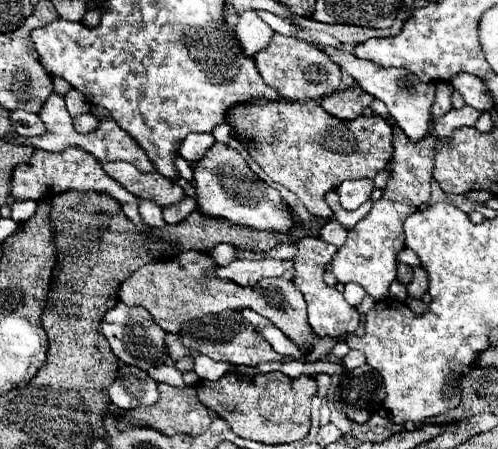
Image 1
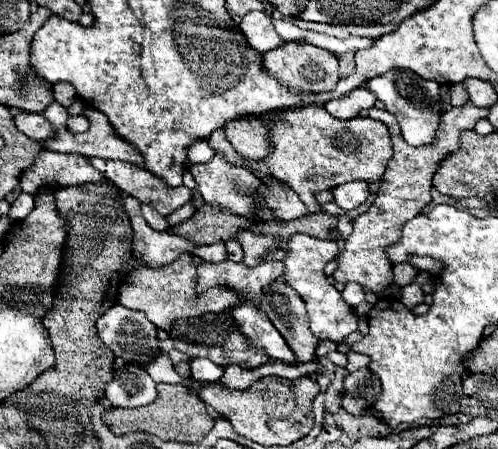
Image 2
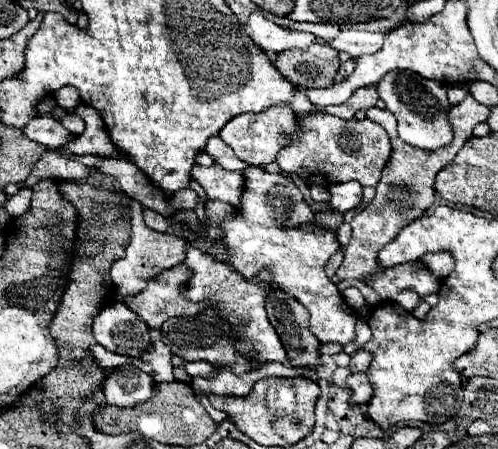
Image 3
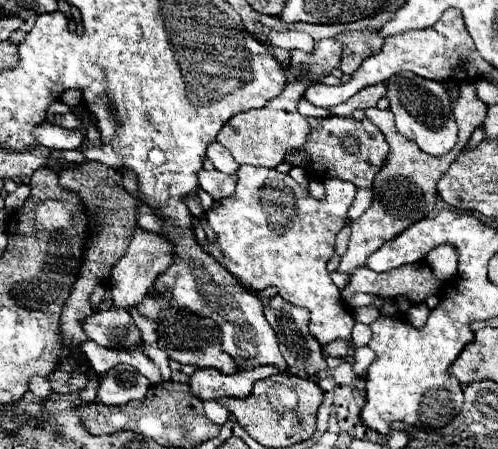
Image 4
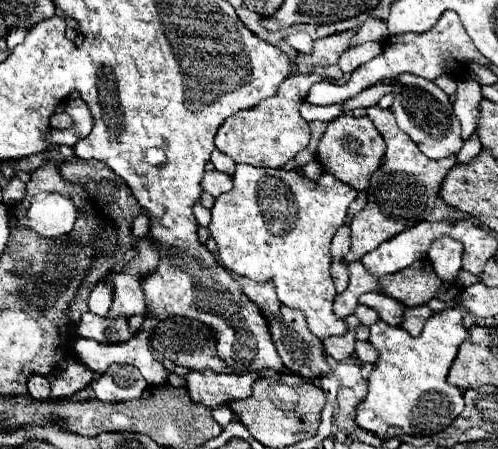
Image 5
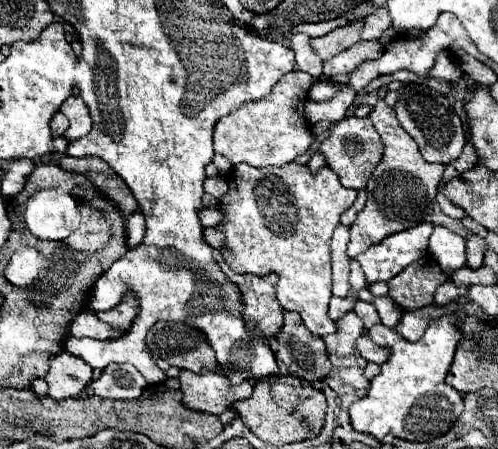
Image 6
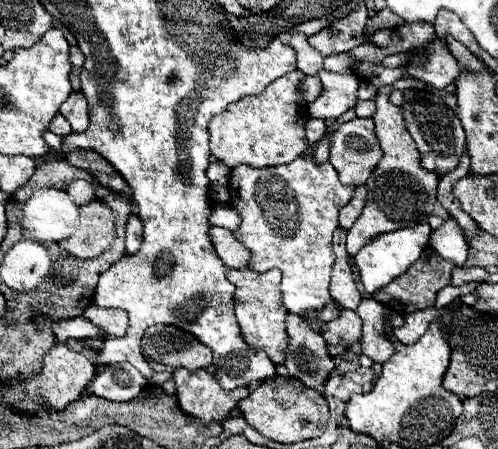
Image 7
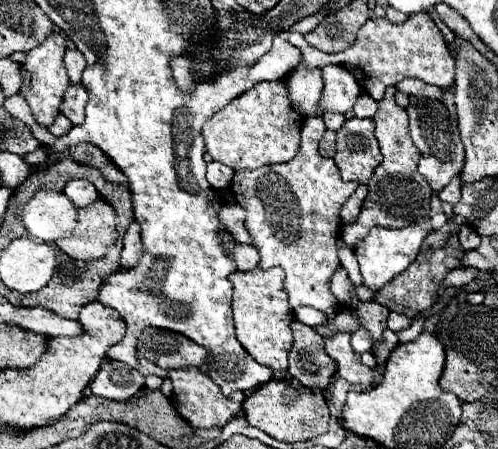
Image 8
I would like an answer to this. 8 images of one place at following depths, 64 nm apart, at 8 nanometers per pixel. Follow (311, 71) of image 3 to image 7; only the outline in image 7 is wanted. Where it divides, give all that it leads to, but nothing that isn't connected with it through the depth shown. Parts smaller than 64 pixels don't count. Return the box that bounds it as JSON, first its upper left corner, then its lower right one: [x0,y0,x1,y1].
[308,2,368,56]

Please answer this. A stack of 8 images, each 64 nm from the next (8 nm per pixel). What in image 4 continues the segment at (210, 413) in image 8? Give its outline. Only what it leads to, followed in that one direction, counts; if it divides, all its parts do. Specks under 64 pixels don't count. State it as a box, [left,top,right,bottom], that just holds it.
[190,366,280,400]

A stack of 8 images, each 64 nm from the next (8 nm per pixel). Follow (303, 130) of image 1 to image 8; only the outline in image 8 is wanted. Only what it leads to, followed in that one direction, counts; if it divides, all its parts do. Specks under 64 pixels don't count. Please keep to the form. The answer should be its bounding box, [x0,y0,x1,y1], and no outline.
[334,118,382,184]

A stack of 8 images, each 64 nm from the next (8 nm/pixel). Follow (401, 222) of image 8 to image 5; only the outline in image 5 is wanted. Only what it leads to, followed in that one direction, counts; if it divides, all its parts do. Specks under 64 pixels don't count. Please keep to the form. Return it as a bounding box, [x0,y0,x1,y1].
[346,106,454,264]

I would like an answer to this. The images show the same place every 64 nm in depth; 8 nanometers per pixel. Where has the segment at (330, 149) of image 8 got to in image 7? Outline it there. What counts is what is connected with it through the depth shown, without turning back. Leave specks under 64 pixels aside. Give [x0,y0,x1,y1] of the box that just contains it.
[314,136,330,162]

